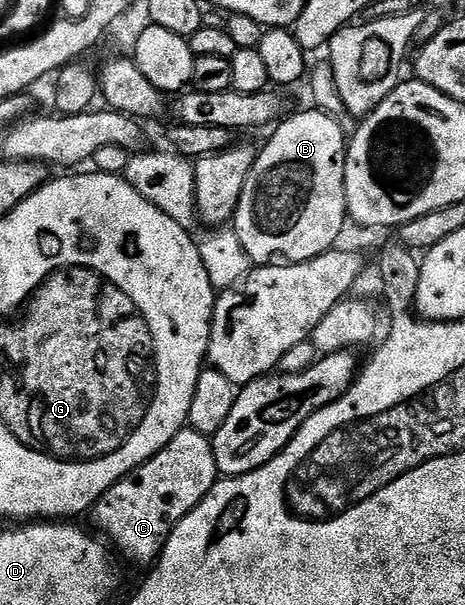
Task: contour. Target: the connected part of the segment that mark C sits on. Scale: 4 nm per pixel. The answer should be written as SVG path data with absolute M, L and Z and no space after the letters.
M185 429L178 432L174 441L170 441L170 445L166 445L157 455L150 457L150 461L146 461L141 467L134 468L125 479L117 481L101 497L94 508L96 523L105 531L103 534L121 556L124 554L132 563L155 564L170 533L204 500L206 493L210 493L219 475L220 470L214 457L211 438L197 431Z

